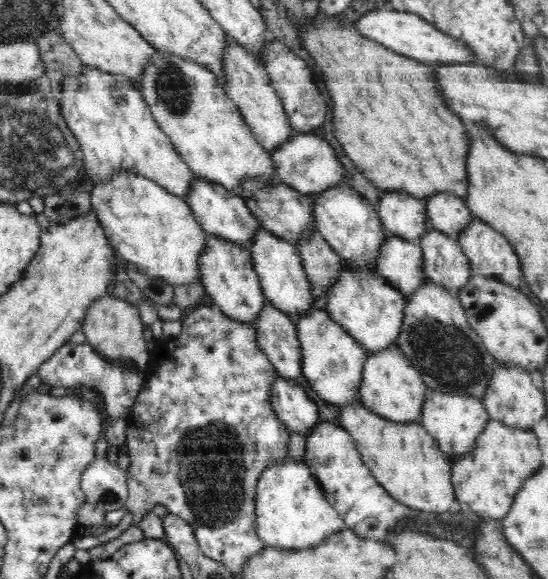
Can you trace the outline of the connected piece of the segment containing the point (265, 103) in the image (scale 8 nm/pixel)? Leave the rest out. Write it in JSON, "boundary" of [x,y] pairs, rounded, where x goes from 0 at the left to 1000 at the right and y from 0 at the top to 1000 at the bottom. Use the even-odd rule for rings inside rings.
{"boundary":[[[414,62],[409,67],[407,111],[407,152],[416,168],[432,183],[449,218],[456,221],[467,245],[496,264],[511,249],[522,247],[538,231],[529,218],[526,200],[520,199],[518,181],[505,168],[504,155],[491,145],[489,124],[474,102],[467,100],[453,83],[431,73],[431,66]]]}

